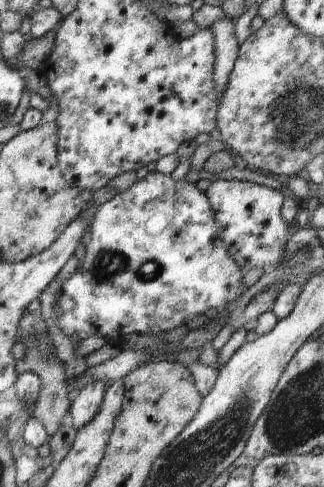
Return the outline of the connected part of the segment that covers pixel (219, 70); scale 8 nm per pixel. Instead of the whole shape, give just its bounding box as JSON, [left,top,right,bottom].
[209,17,239,100]

